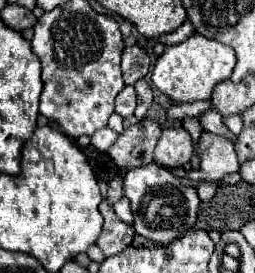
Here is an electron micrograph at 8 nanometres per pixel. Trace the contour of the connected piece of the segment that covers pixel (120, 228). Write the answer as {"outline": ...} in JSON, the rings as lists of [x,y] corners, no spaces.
{"outline":[[[106,200],[100,204],[100,214],[104,216],[104,226],[102,226],[102,234],[98,236],[96,246],[102,250],[104,256],[114,256],[122,252],[126,246],[130,246],[134,238],[134,228],[124,224],[114,214],[112,206]]]}

